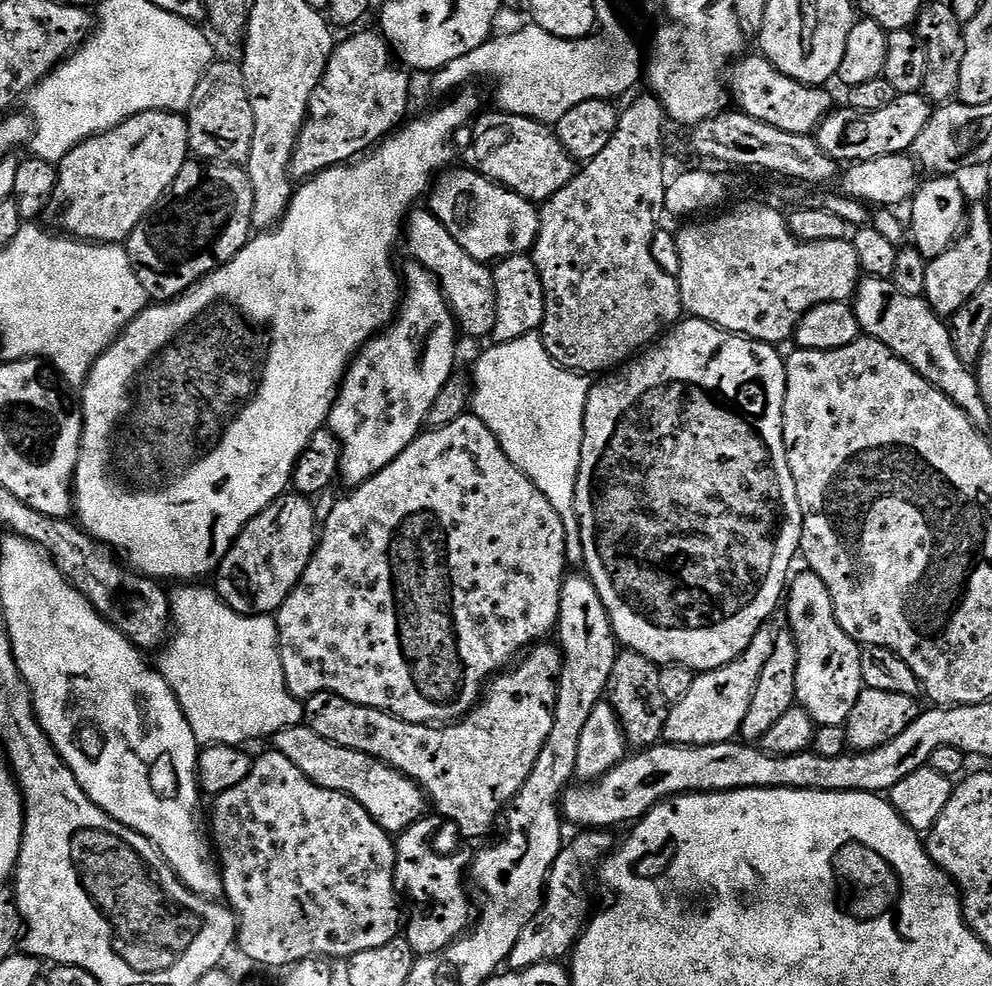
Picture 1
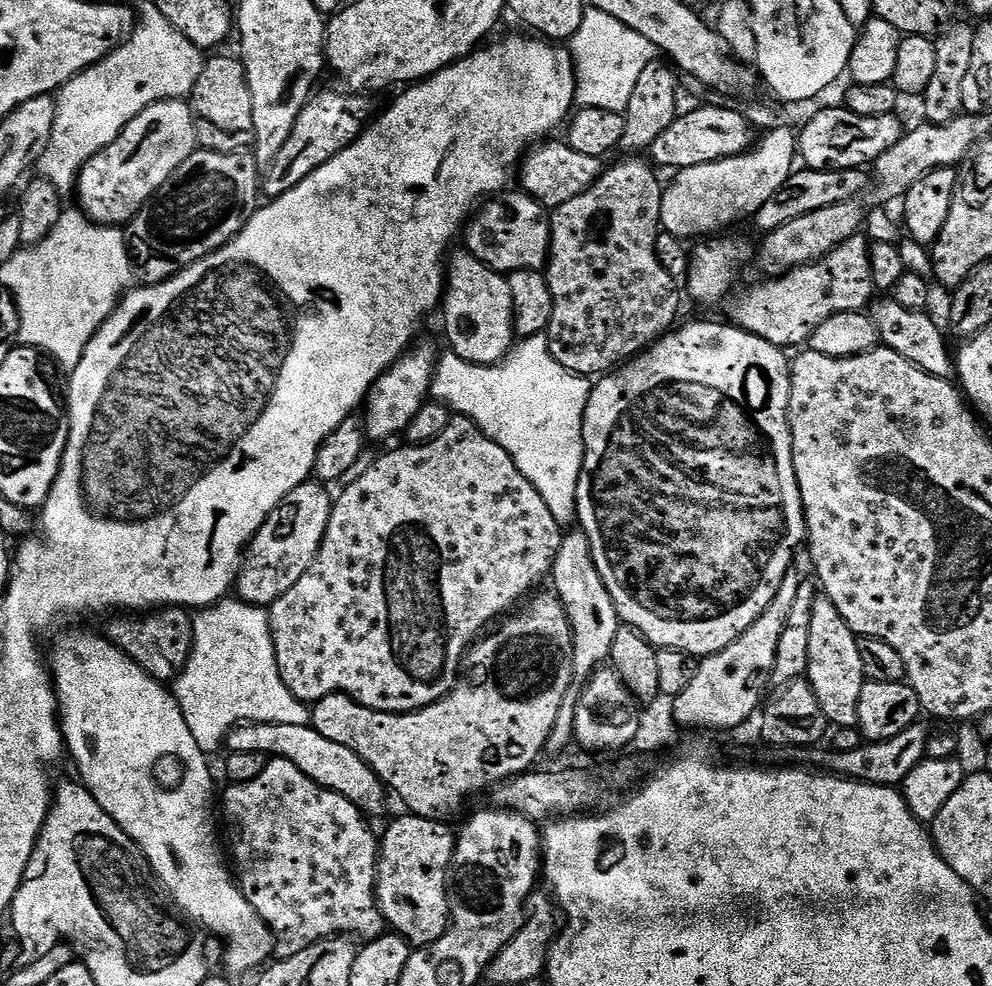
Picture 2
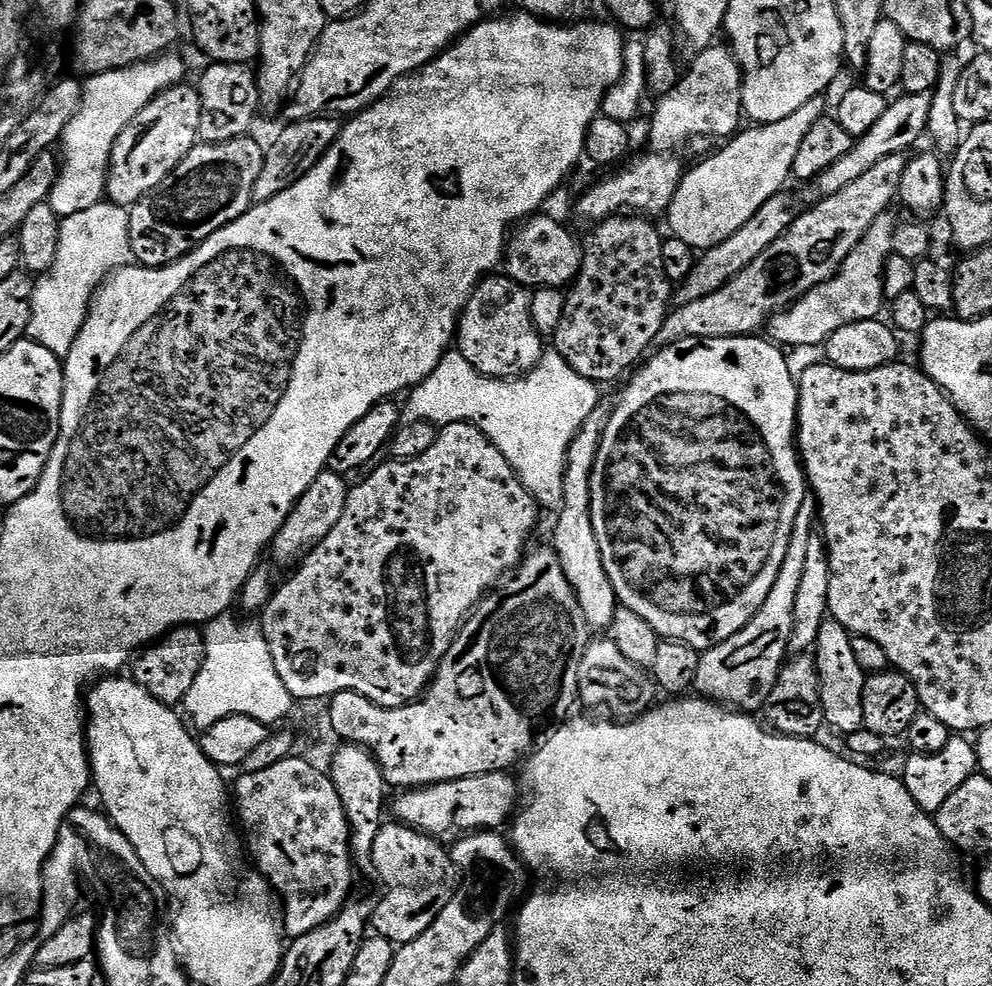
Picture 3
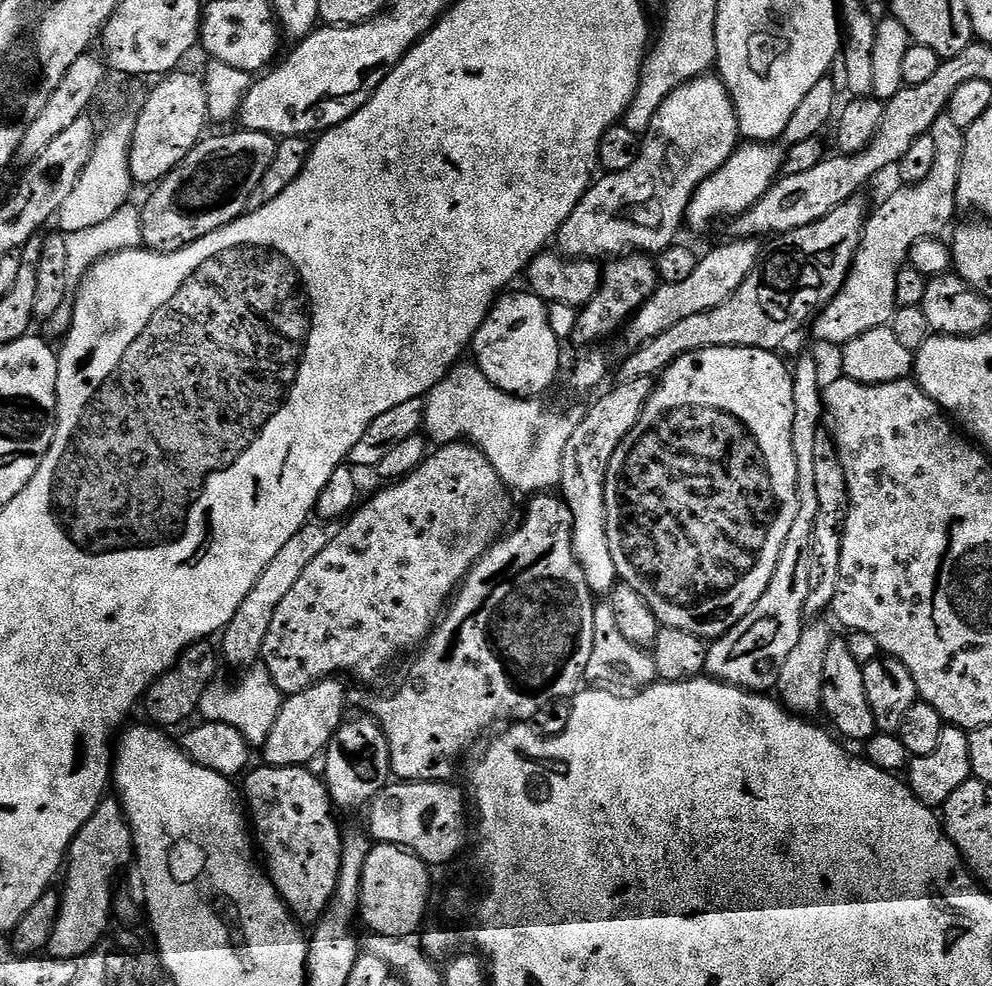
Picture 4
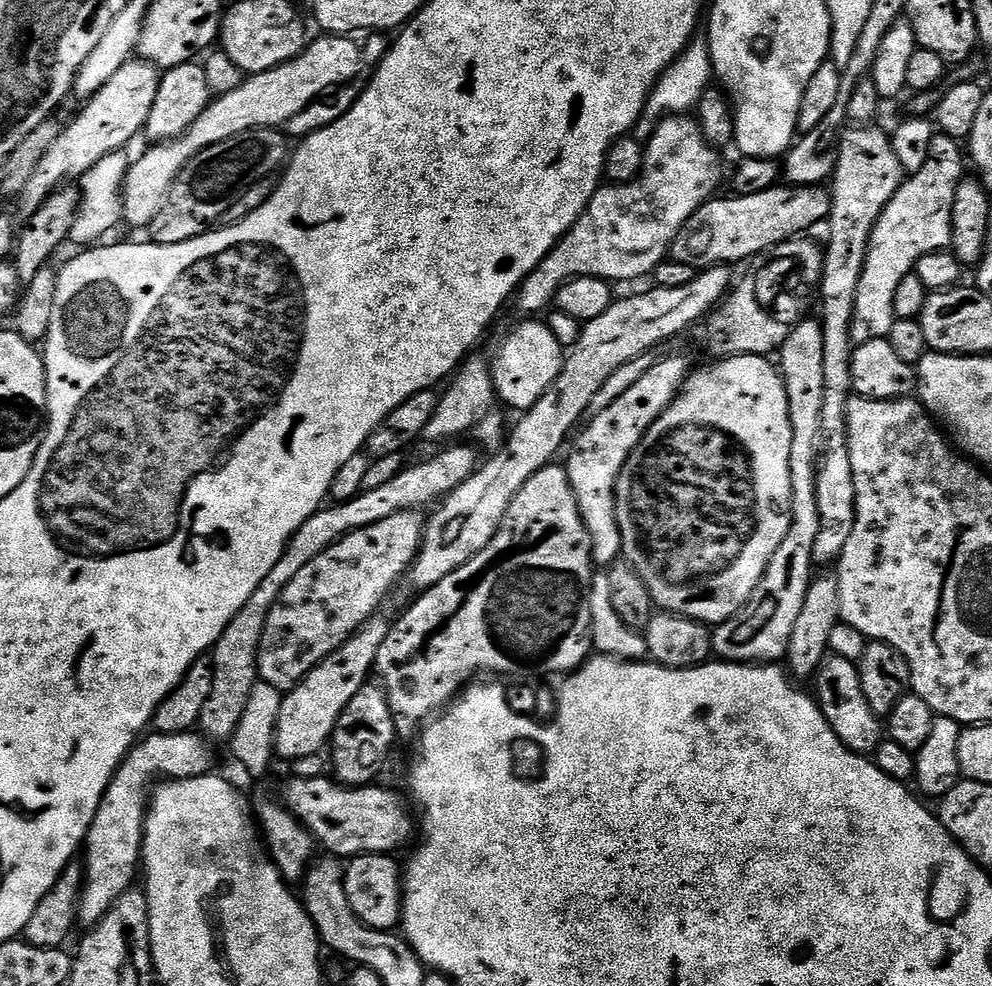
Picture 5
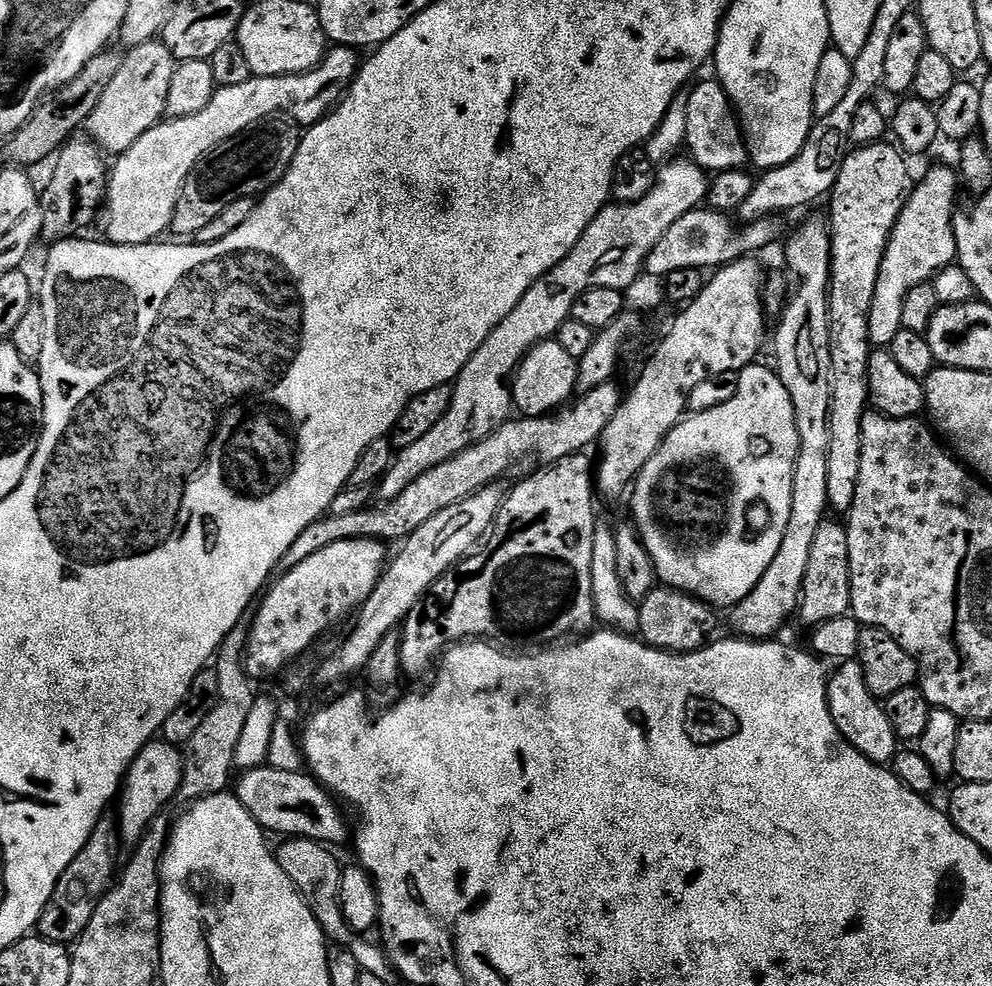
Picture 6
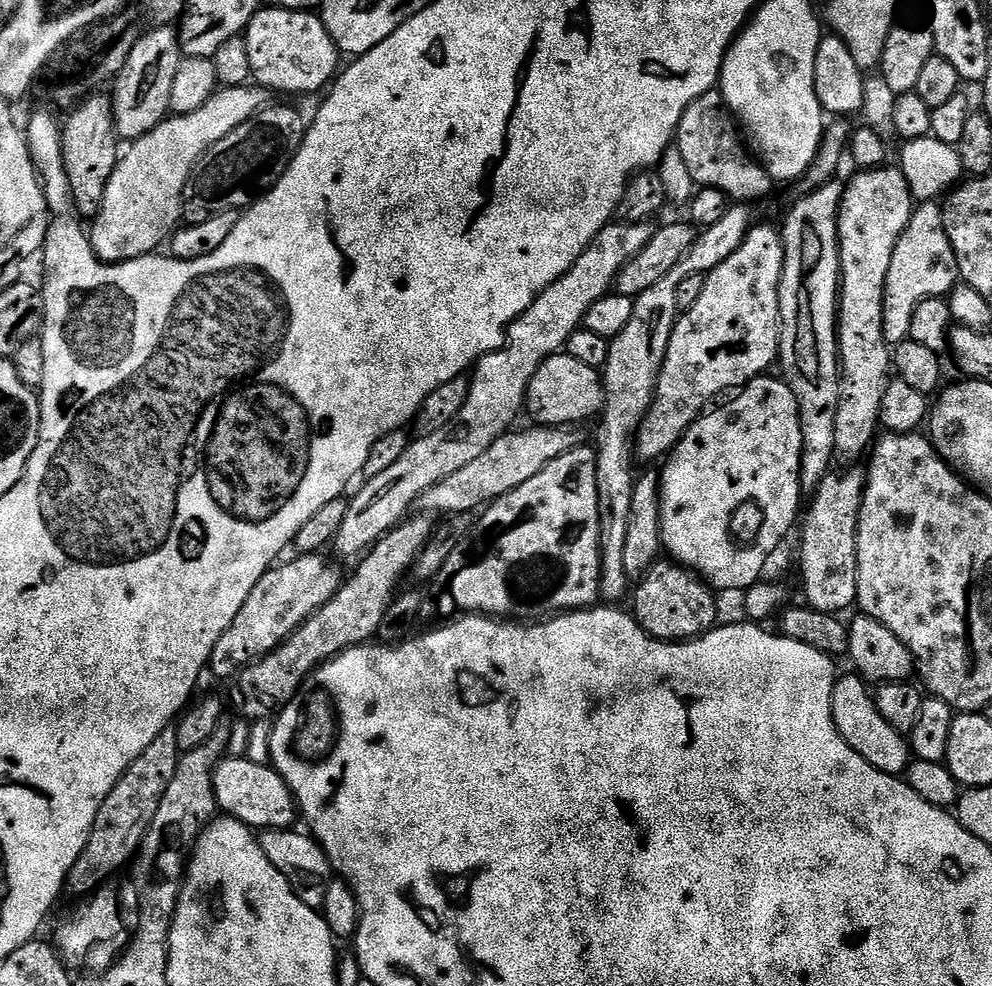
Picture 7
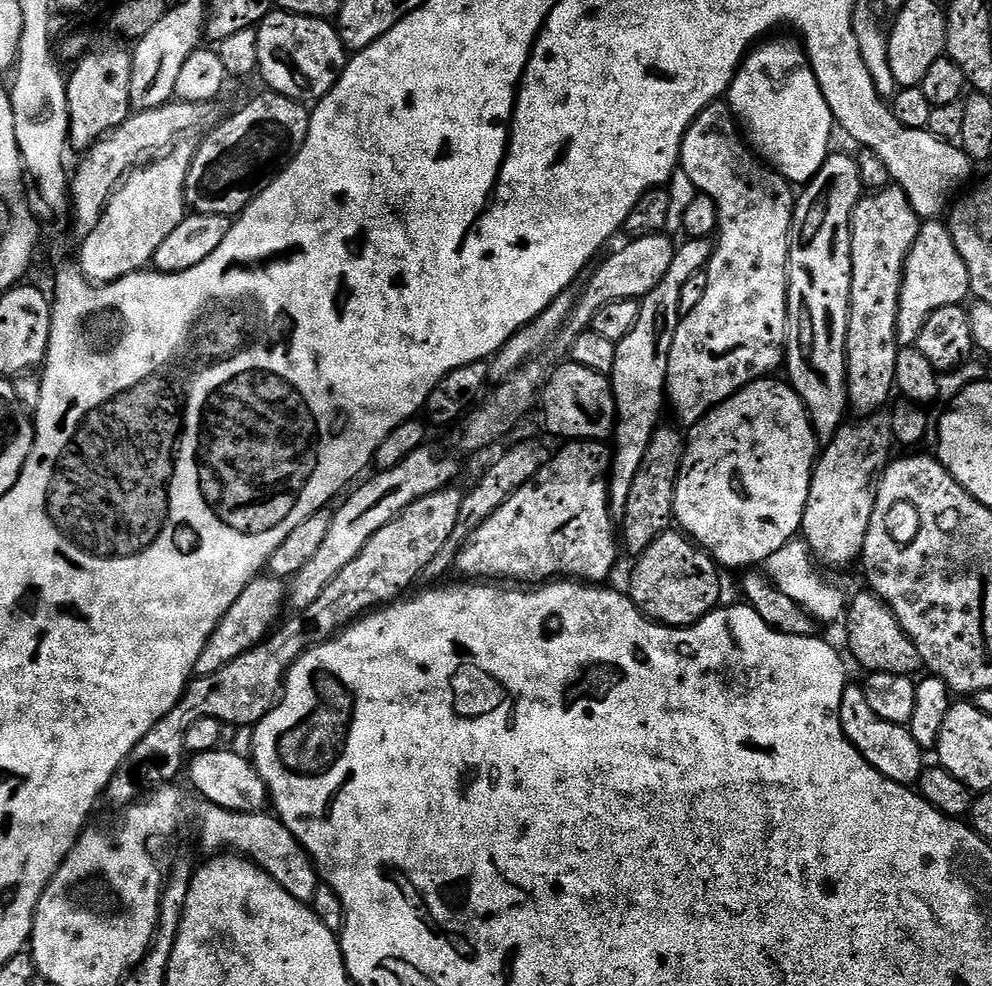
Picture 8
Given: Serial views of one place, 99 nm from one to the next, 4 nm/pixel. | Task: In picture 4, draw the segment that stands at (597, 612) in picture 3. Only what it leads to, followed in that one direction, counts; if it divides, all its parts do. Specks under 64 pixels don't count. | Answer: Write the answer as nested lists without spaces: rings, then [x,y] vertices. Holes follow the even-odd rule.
[[[634,378],[634,382],[617,383],[615,387],[610,389],[584,417],[576,420],[576,428],[570,434],[570,442],[566,442],[566,450],[562,454],[562,474],[558,485],[562,499],[572,515],[572,549],[586,574],[586,582],[590,590],[600,598],[607,597],[618,583],[614,557],[610,555],[610,538],[606,534],[606,506],[604,505],[606,470],[610,466],[610,458],[614,458],[614,450],[618,450],[626,434],[641,423],[640,415],[650,398],[654,380]]]

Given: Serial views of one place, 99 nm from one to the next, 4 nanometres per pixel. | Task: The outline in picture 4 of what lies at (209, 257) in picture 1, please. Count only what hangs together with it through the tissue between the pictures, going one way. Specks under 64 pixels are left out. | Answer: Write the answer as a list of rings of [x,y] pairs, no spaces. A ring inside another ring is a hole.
[[[235,131],[201,139],[186,159],[149,191],[148,201],[140,208],[147,251],[177,252],[249,211],[251,194],[274,162],[277,141],[264,132]]]

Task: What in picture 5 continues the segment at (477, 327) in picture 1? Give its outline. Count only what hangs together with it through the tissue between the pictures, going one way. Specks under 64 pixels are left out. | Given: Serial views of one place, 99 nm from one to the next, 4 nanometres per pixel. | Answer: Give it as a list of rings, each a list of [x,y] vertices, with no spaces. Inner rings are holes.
[[[524,318],[521,324],[509,334],[500,348],[500,361],[492,364],[492,378],[496,381],[496,394],[512,408],[527,410],[552,388],[552,383],[564,365],[566,350],[554,338],[547,323],[540,318]]]

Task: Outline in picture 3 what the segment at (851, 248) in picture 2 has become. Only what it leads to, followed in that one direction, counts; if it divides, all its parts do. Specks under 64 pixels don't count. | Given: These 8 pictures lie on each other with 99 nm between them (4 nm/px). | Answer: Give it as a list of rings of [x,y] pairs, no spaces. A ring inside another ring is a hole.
[[[886,211],[879,216],[874,226],[866,230],[862,242],[850,250],[846,262],[842,262],[842,266],[829,280],[814,286],[814,290],[783,312],[777,312],[766,325],[767,339],[785,349],[819,349],[830,338],[830,334],[834,334],[834,330],[842,330],[842,326],[850,326],[850,322],[877,319],[881,315],[880,311],[886,308],[884,267],[893,253],[892,239],[898,227],[898,220],[892,215],[891,211]]]

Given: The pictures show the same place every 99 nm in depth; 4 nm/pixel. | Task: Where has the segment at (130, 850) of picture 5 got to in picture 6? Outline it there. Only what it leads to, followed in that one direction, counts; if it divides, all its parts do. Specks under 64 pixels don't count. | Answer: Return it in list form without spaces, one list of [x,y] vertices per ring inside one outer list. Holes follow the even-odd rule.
[[[154,738],[140,751],[138,758],[134,758],[134,762],[128,767],[128,774],[124,777],[124,783],[118,793],[118,805],[120,804],[118,832],[123,843],[124,840],[128,846],[140,843],[145,832],[163,813],[160,811],[163,810],[164,804],[179,797],[183,773],[184,753],[177,745],[167,744],[163,738]]]

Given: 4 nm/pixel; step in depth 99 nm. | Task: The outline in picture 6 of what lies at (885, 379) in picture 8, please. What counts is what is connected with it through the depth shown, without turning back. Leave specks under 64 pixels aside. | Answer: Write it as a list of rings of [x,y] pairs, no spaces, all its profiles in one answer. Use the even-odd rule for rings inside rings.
[[[881,142],[856,146],[849,151],[847,158],[842,162],[842,174],[838,174],[838,182],[834,182],[830,193],[832,200],[832,216],[830,215],[830,235],[832,238],[832,277],[828,280],[828,345],[830,346],[830,362],[832,363],[832,405],[830,406],[830,450],[826,458],[826,490],[828,491],[828,507],[833,513],[847,514],[854,502],[854,490],[858,490],[858,474],[862,470],[862,422],[870,408],[868,398],[868,360],[874,351],[870,338],[870,306],[874,302],[874,286],[878,286],[878,270],[882,266],[882,258],[886,254],[886,246],[890,242],[890,234],[898,222],[898,214],[906,206],[908,196],[914,187],[914,176],[908,173],[909,161],[905,153],[895,143]]]

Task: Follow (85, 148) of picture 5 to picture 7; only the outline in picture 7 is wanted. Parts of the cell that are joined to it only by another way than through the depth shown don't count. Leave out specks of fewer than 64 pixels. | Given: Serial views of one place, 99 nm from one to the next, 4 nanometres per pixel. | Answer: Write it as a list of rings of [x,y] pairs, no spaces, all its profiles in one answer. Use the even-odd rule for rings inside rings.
[[[156,26],[153,32],[145,31],[140,41],[130,50],[126,66],[114,81],[112,117],[116,119],[116,135],[121,141],[131,142],[154,130],[170,112],[170,89],[174,86],[174,74],[182,59],[180,37],[172,26]]]

